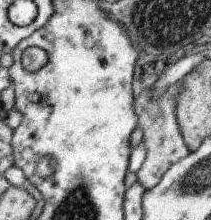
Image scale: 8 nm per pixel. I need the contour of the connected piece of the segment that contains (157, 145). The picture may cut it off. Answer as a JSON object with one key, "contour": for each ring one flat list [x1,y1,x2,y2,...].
{"contour":[[182,79,171,85,157,101,149,100,149,88,141,89,134,97,136,125,141,127,142,140,145,142,146,154,138,171,135,173,137,181,145,190,151,189,163,173,176,161,183,159,190,151,183,141,174,114,174,97,182,88]]}

